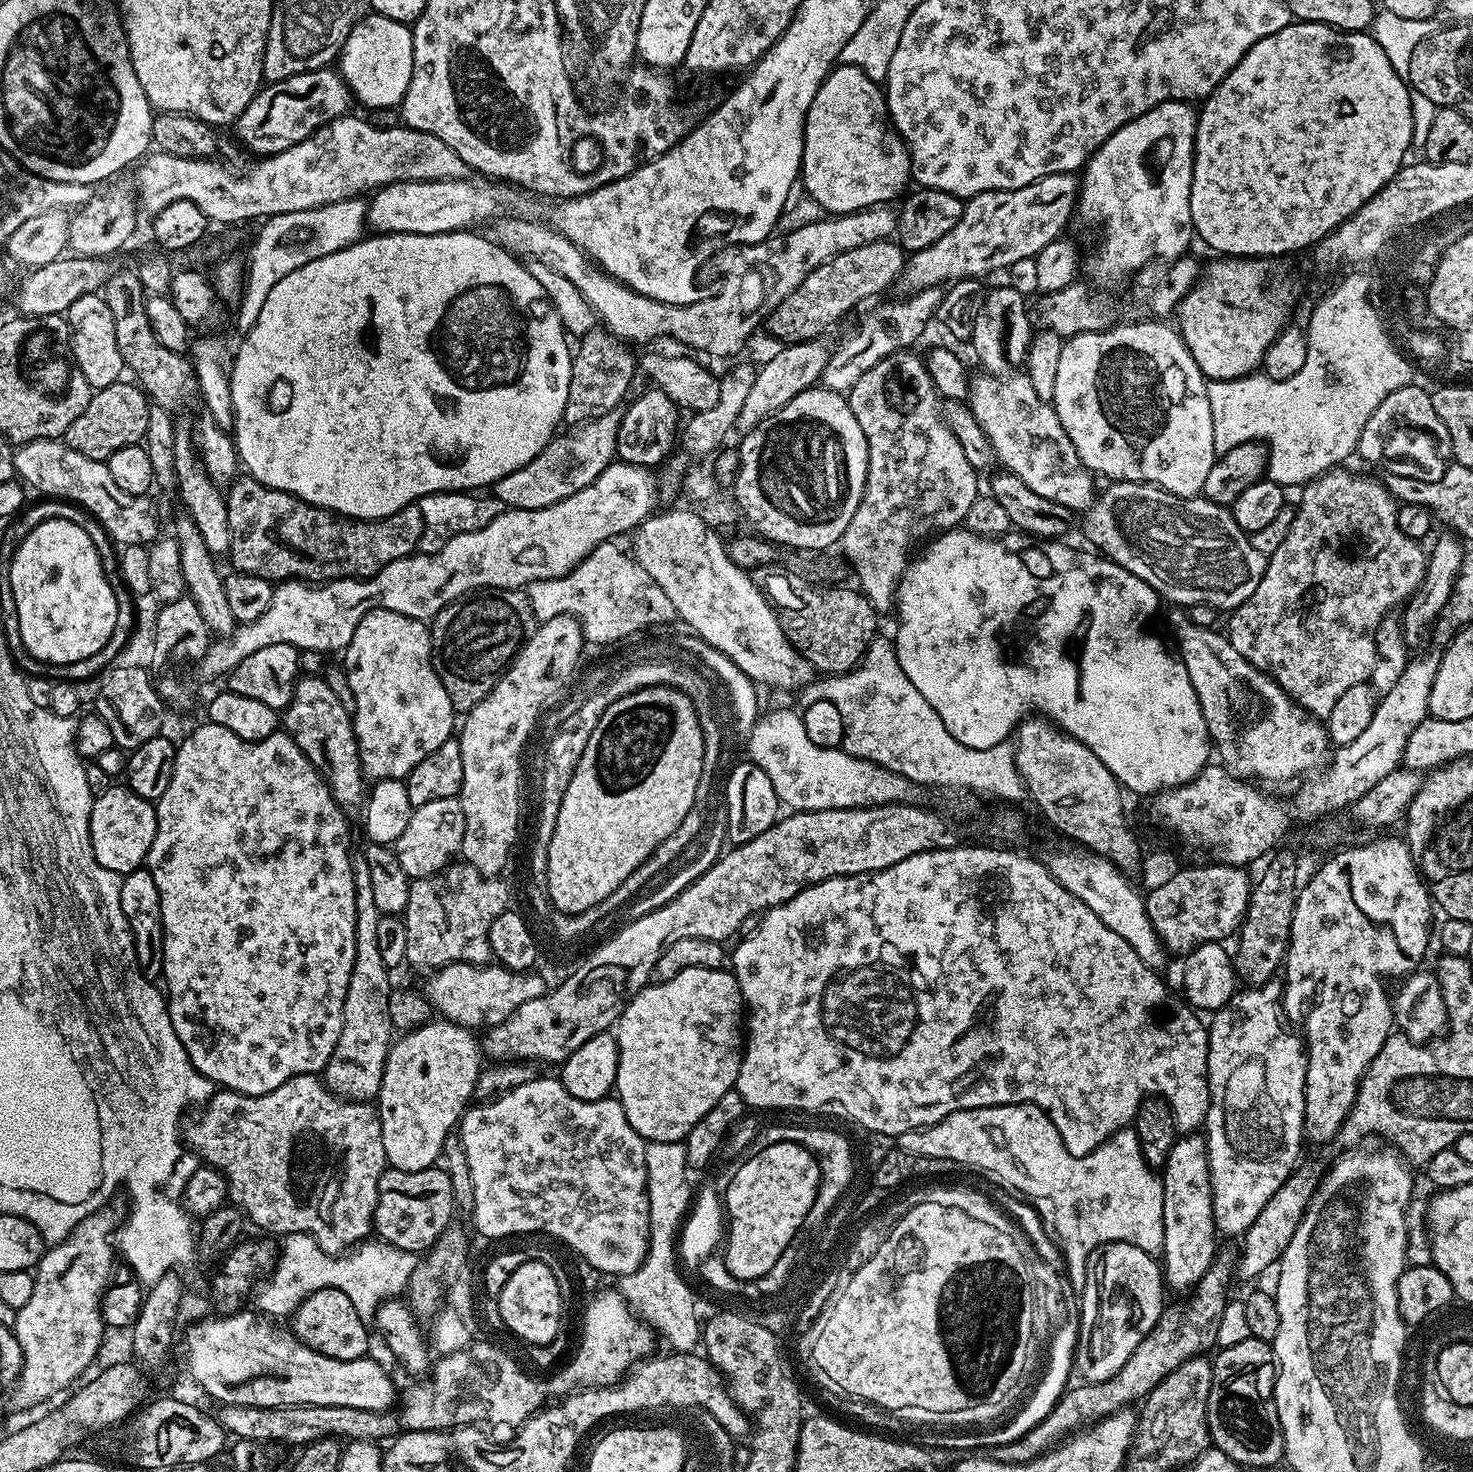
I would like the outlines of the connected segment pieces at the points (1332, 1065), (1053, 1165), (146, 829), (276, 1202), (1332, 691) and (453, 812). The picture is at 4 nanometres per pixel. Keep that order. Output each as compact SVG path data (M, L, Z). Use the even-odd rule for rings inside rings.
M1327 859L1321 863L1321 868L1313 874L1308 880L1308 885L1299 889L1296 897L1296 905L1293 906L1292 929L1289 934L1287 957L1282 965L1282 975L1284 980L1282 984L1282 1008L1289 1012L1290 1015L1296 1016L1304 1008L1304 1000L1313 1000L1314 1003L1309 1006L1308 1013L1304 1016L1304 1032L1302 1031L1302 1039L1306 1045L1308 1054L1308 1069L1306 1070L1306 1090L1304 1097L1306 1098L1306 1110L1304 1111L1304 1135L1309 1141L1311 1139L1316 1144L1324 1144L1327 1140L1334 1140L1339 1133L1340 1127L1344 1125L1344 1120L1350 1114L1350 1110L1356 1101L1356 1091L1360 1088L1360 1080L1364 1077L1364 1072L1370 1066L1370 1062L1374 1062L1374 1058L1378 1054L1378 1050L1382 1050L1382 1046L1388 1041L1388 1037L1394 1032L1394 1004L1390 999L1390 992L1384 989L1384 980L1380 976L1400 976L1407 977L1409 974L1417 971L1416 967L1408 958L1404 958L1400 954L1400 950L1396 950L1390 934L1376 934L1372 930L1370 924L1378 924L1378 918L1370 916L1354 898L1352 894L1352 884L1348 884L1348 866L1344 864L1346 860L1342 860L1342 866L1336 868L1336 862L1329 862Z
M999 1104L951 1112L937 1124L903 1132L898 1138L898 1148L915 1156L946 1158L963 1167L965 1164L965 1169L987 1174L1000 1182L1005 1180L1004 1184L1009 1189L1035 1202L1036 1211L1054 1233L1073 1289L1080 1290L1084 1286L1087 1259L1100 1244L1129 1243L1151 1254L1164 1251L1164 1182L1144 1160L1135 1131L1115 1132L1105 1144L1090 1154L1075 1156L1066 1150L1054 1122L1037 1104Z
M111 786L95 797L90 810L90 842L94 858L106 870L127 874L141 867L156 837L156 805L134 794L127 786Z
M313 1074L290 1078L286 1082L282 1082L282 1086L278 1086L278 1090L261 1096L247 1096L241 1092L216 1090L213 1091L212 1097L206 1101L203 1108L204 1113L197 1118L196 1124L190 1125L189 1128L187 1125L187 1143L190 1145L191 1151L195 1152L207 1167L215 1168L225 1177L231 1199L237 1200L233 1201L239 1205L251 1223L253 1220L258 1227L265 1228L268 1232L284 1232L283 1234L301 1232L307 1236L312 1236L323 1252L328 1252L335 1257L347 1253L361 1242L367 1241L371 1237L368 1235L373 1235L372 1215L376 1209L378 1182L385 1175L384 1168L386 1169L388 1159L386 1158L386 1150L382 1146L380 1113L371 1103L362 1100L344 1100L341 1096L335 1096L334 1093L329 1092L323 1079L319 1075Z
M1337 466L1303 485L1301 492L1304 493L1300 496L1300 508L1295 509L1296 517L1290 526L1290 534L1286 534L1282 546L1278 546L1278 550L1274 550L1272 555L1267 557L1262 582L1258 582L1258 590L1254 590L1254 594L1250 594L1246 602L1231 609L1229 616L1232 617L1228 620L1228 628L1226 627L1228 641L1232 643L1234 650L1238 650L1238 654L1242 654L1242 658L1249 660L1258 670L1267 672L1295 704L1317 718L1328 717L1330 710L1334 710L1334 702L1338 702L1338 698L1342 698L1342 694L1346 694L1350 686L1358 686L1369 679L1374 670L1376 642L1382 632L1380 623L1383 622L1384 615L1387 614L1388 608L1394 607L1395 604L1403 605L1420 587L1428 565L1425 545L1407 536L1398 526L1398 501L1388 493L1386 485L1372 476L1359 476L1358 473L1347 472L1346 469L1347 467Z
M459 797L435 799L413 809L410 822L394 845L399 865L410 880L432 876L453 861L465 836L465 815Z

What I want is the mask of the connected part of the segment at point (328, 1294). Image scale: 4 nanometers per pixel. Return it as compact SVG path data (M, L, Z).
M323 1288L306 1297L290 1317L290 1331L306 1346L339 1360L359 1360L368 1348L369 1325L358 1318L354 1302L337 1288Z

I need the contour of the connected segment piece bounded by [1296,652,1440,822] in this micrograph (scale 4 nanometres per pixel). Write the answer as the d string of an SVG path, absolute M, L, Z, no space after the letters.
M1428 652L1417 660L1416 657L1409 659L1398 682L1391 687L1389 693L1379 697L1374 718L1370 718L1370 726L1366 726L1366 730L1359 738L1354 738L1354 742L1339 745L1331 753L1326 770L1305 779L1299 785L1301 788L1296 792L1298 819L1316 822L1331 817L1328 816L1331 812L1351 809L1371 788L1378 786L1378 782L1382 782L1386 774L1401 767L1410 734L1414 734L1414 730L1418 730L1421 722L1430 715L1430 690L1434 686L1439 665L1440 656L1437 653Z

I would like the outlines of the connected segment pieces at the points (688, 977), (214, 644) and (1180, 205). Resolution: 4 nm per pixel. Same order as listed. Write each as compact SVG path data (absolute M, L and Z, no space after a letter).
M723 967L682 970L682 974L678 974L678 978L670 978L670 982L662 982L661 984L652 982L647 986L641 987L625 1003L624 1011L621 1012L619 1021L614 1028L614 1035L620 1047L620 1053L618 1054L618 1074L616 1075L614 1092L620 1101L626 1118L630 1122L630 1126L634 1126L634 1130L644 1141L652 1141L654 1143L683 1141L691 1128L714 1107L715 1103L728 1091L735 1089L736 1079L740 1073L740 1063L744 1057L742 1025L745 1023L745 1020L746 1009L744 1007L744 996L740 993L740 987L738 986L735 975Z
M613 462L606 466L606 470L602 470L598 478L594 478L594 482L590 482L590 486L582 486L578 494L554 506L538 510L502 510L478 531L447 537L441 543L444 545L429 556L413 554L398 562L390 562L390 566L386 566L378 574L369 576L367 580L330 580L317 584L285 580L277 583L270 598L270 606L266 614L262 614L262 618L254 618L254 622L249 624L237 624L228 636L213 639L209 643L208 652L202 661L204 676L212 680L215 676L223 677L230 674L236 669L238 662L242 662L242 658L250 658L254 650L263 650L264 647L275 644L289 644L297 650L304 648L323 654L336 651L339 653L347 648L358 622L362 622L365 614L373 612L375 608L394 610L398 614L406 614L415 620L428 622L431 621L431 616L432 619L439 617L449 606L455 605L461 598L477 590L523 589L539 580L557 580L560 576L574 571L598 545L615 541L615 536L620 536L623 532L631 533L657 511L658 480L652 475L653 469L644 468L640 464Z
M1167 100L1158 106L1154 106L1150 110L1146 110L1146 114L1142 114L1138 118L1134 118L1130 122L1126 122L1126 126L1122 126L1118 130L1114 130L1114 134L1110 134L1110 138L1106 138L1106 142L1102 142L1102 146L1098 146L1098 150L1084 165L1082 175L1079 177L1079 201L1078 216L1081 216L1088 224L1097 224L1100 227L1100 241L1096 244L1096 249L1088 256L1088 261L1083 261L1082 268L1088 271L1087 279L1091 281L1097 289L1100 290L1116 290L1120 283L1127 276L1135 277L1140 269L1151 265L1152 259L1157 256L1163 262L1171 262L1179 260L1181 256L1189 251L1188 248L1194 241L1194 229L1192 226L1192 215L1190 214L1190 186L1192 185L1192 175L1194 174L1194 142L1196 141L1196 118L1198 112L1195 107L1187 100Z

